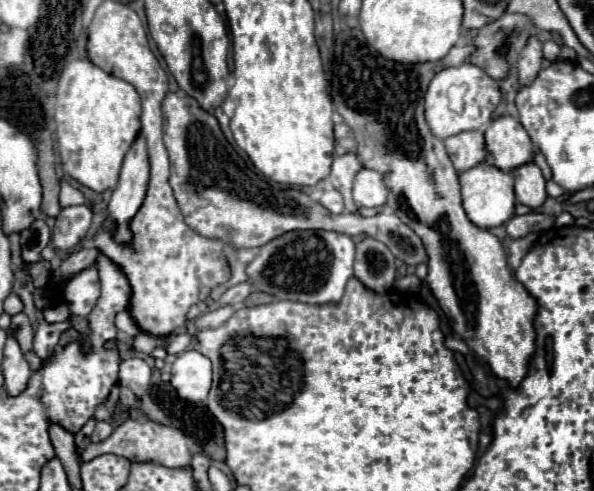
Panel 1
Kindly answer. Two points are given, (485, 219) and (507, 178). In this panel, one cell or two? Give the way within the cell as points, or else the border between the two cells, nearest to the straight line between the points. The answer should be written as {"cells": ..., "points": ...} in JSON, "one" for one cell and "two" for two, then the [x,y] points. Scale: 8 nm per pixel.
{"cells":"one","points":[[498,199]]}

